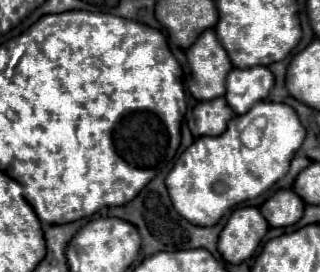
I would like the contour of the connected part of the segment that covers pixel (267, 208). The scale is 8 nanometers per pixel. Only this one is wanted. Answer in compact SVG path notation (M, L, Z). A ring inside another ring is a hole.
M278 190L278 192L274 192L272 198L268 198L260 206L260 212L268 220L270 226L286 228L286 226L296 224L302 218L304 202L292 190Z

